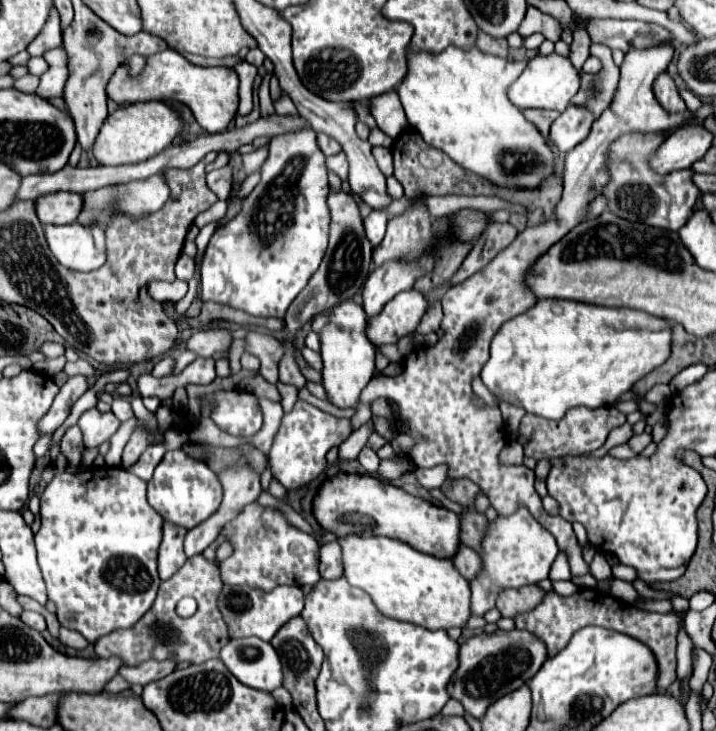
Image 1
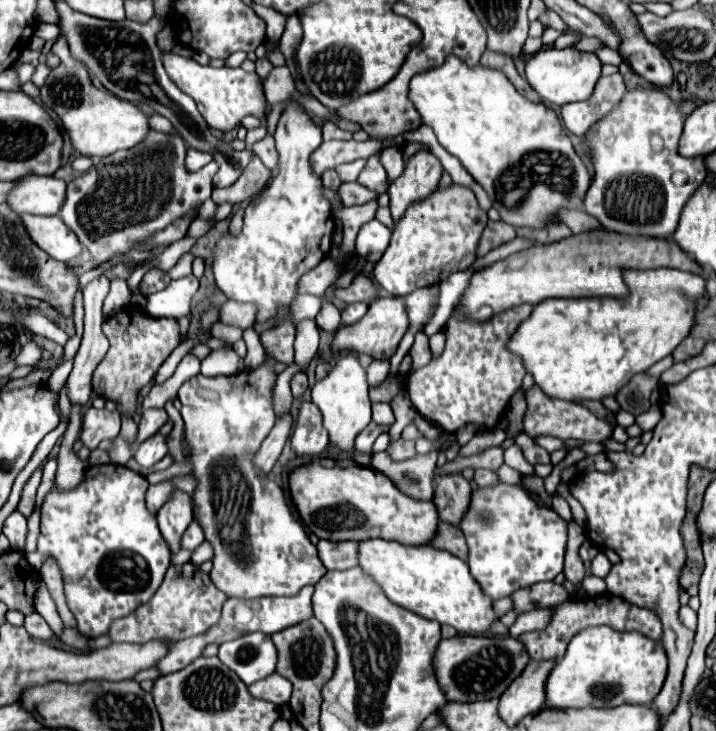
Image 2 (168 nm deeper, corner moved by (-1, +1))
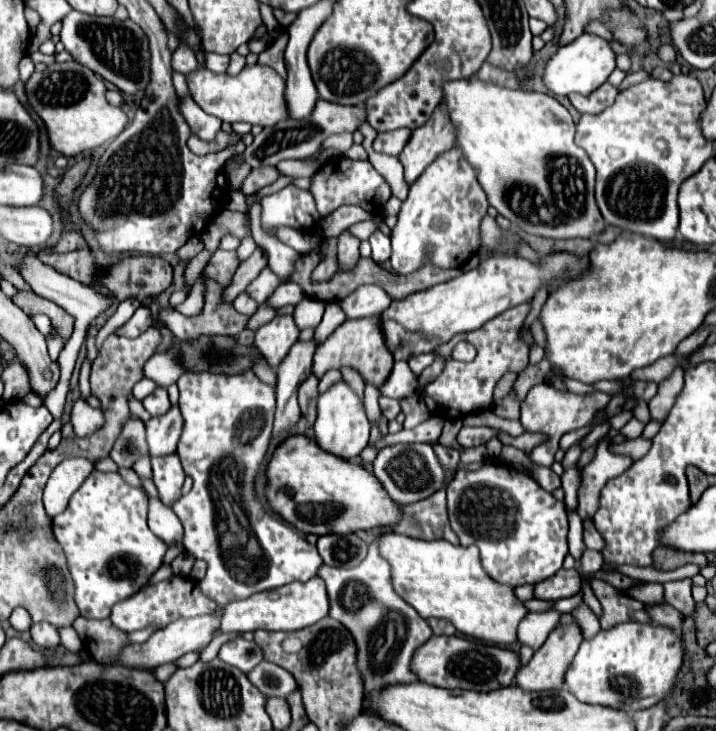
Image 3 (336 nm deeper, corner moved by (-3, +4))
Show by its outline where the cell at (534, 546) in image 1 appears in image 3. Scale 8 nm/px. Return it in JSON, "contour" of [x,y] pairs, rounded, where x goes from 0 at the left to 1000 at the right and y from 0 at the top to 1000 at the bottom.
{"contour":[[[682,631],[668,644],[642,642],[623,663],[626,710],[642,746],[665,746],[673,773],[690,795],[709,800],[754,798],[771,789],[793,756],[788,685],[760,672],[749,655],[712,636]]]}

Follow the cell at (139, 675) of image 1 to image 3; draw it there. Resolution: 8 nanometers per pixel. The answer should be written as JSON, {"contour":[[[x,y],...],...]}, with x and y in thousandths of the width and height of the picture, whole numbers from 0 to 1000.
{"contour":[[[436,789],[427,798],[402,798],[391,806],[380,806],[380,808],[366,808],[358,811],[346,819],[338,822],[324,822],[316,828],[313,841],[310,841],[310,855],[307,855],[307,866],[316,863],[341,863],[341,866],[352,866],[360,860],[372,860],[372,863],[416,863],[425,858],[433,858],[436,852],[453,847],[461,836],[461,825],[458,825],[458,811],[453,803],[453,795],[447,789]]]}

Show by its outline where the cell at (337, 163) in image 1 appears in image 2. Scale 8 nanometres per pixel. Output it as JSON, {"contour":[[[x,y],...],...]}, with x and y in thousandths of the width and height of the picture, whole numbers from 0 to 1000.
{"contour":[[[461,230],[461,233],[455,233],[455,238],[450,238],[450,249],[453,249],[453,254],[458,254],[461,260],[472,260],[475,257],[475,252],[478,252],[478,246],[475,246],[475,241],[472,241],[472,235],[469,235],[469,230]]]}

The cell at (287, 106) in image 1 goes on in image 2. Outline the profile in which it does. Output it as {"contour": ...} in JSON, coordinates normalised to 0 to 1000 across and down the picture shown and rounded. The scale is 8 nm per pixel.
{"contour":[[[383,93],[377,98],[377,104],[369,109],[369,129],[372,129],[372,137],[377,145],[416,131],[416,123],[411,118],[411,109],[408,109],[402,93]]]}

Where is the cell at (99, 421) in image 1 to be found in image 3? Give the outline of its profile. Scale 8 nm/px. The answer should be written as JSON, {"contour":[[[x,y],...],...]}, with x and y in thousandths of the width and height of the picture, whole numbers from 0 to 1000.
{"contour":[[[109,546],[101,557],[101,568],[98,568],[101,584],[103,584],[103,595],[106,598],[120,598],[123,592],[131,592],[140,579],[145,579],[145,568],[140,560],[126,557],[117,546]]]}

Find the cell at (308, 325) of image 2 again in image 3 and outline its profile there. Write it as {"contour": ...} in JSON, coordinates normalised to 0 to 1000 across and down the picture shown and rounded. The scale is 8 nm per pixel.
{"contour":[[[425,406],[413,417],[413,425],[411,425],[411,436],[419,450],[444,447],[444,442],[450,439],[450,431],[453,431],[453,415],[444,409],[433,409],[433,406]]]}

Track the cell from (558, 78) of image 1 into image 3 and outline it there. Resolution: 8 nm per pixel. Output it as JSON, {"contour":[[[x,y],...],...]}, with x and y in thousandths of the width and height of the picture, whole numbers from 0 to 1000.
{"contour":[[[816,45],[799,62],[782,64],[774,75],[768,75],[760,92],[760,114],[774,130],[796,130],[796,127],[821,130],[830,122],[835,122],[858,94],[860,94],[860,73],[855,70],[852,59],[835,48]]]}

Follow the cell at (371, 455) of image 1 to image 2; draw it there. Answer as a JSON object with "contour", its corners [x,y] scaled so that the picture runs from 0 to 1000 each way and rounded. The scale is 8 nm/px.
{"contour":[[[539,618],[520,621],[517,637],[539,648],[564,676],[581,684],[603,684],[603,651],[609,640],[612,618],[598,618],[592,624],[578,624],[575,629],[547,632]]]}

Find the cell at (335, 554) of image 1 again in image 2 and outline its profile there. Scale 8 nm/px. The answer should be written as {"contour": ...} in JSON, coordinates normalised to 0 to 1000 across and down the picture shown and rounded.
{"contour":[[[447,737],[443,743],[444,761],[458,780],[486,780],[500,772],[500,744],[492,740]]]}

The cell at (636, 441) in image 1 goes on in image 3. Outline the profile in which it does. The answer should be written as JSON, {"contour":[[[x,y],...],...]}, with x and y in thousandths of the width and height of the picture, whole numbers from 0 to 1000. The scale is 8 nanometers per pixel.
{"contour":[[[645,584],[640,590],[640,606],[645,611],[676,609],[684,598],[693,598],[693,590],[684,584]]]}

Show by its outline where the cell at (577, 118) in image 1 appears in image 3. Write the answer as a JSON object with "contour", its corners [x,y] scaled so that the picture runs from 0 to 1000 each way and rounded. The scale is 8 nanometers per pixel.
{"contour":[[[852,114],[838,116],[830,127],[818,130],[807,130],[807,127],[796,127],[796,141],[810,152],[810,155],[838,155],[841,149],[846,149],[849,144],[855,144],[855,138],[860,135],[863,122],[855,119]]]}

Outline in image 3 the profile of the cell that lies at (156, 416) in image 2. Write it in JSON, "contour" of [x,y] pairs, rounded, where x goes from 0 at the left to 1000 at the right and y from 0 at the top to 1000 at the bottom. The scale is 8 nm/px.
{"contour":[[[218,529],[207,543],[198,546],[198,554],[209,568],[229,568],[240,551],[235,546],[235,535],[229,529]]]}

